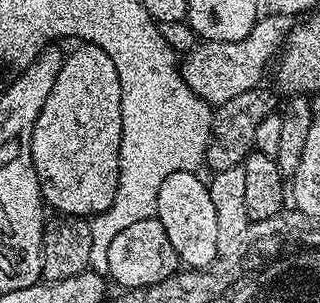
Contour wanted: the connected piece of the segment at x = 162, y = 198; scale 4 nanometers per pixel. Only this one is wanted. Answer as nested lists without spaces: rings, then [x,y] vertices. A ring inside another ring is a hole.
[[[190,169],[169,175],[169,179],[161,183],[155,212],[161,227],[165,227],[165,235],[169,235],[169,243],[173,243],[173,251],[177,251],[180,262],[188,269],[210,269],[220,256],[217,251],[217,211],[213,211],[208,182],[202,181],[199,175]]]

